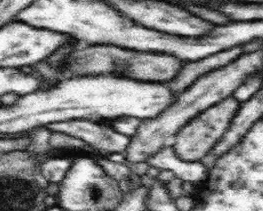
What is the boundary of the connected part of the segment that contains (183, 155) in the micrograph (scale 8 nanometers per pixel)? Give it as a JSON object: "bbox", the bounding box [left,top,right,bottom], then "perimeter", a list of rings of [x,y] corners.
{"bbox":[171,98,237,162],"perimeter":[[[226,98],[199,112],[171,139],[176,155],[184,162],[198,162],[228,128],[237,108],[234,98]]]}

